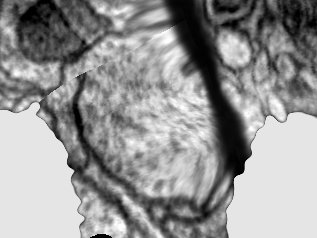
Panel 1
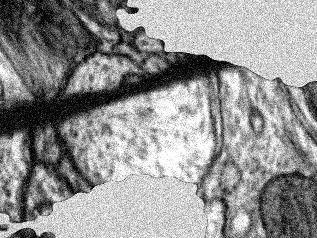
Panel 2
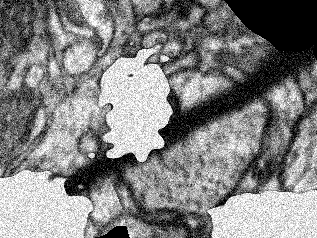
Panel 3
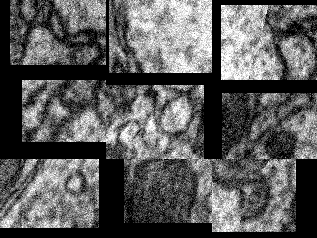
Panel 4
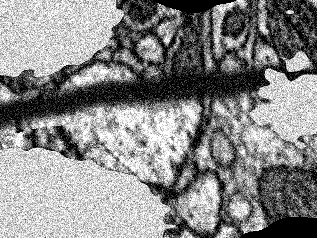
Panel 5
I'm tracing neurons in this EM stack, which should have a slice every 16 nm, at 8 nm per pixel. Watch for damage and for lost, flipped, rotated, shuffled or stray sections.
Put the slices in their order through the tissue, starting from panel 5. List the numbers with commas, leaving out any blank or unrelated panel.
5, 2, 1, 4, 3

